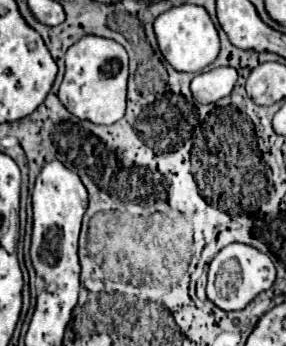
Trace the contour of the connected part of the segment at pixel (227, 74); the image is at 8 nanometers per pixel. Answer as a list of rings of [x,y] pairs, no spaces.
[[[216,67],[212,71],[198,73],[192,79],[192,93],[200,103],[214,103],[220,97],[226,97],[236,83],[234,67]]]

